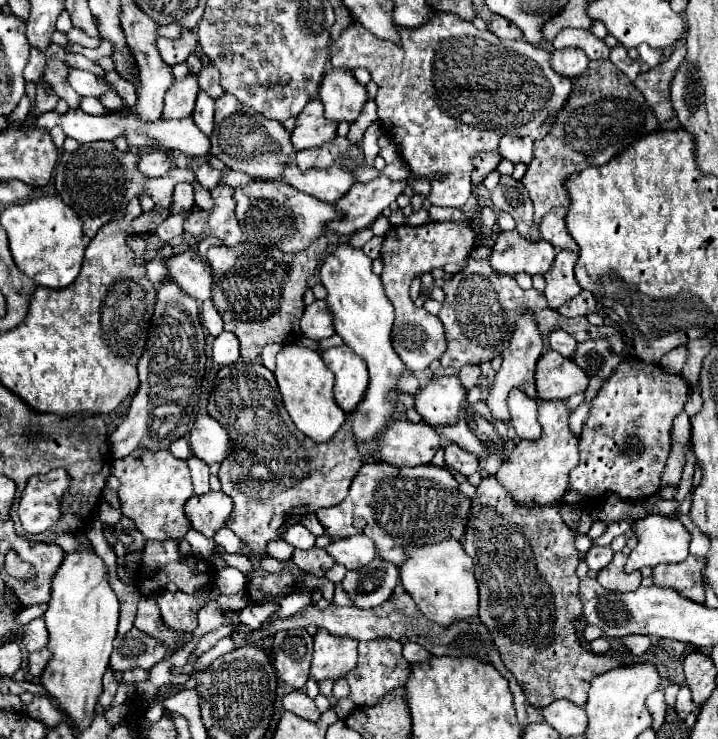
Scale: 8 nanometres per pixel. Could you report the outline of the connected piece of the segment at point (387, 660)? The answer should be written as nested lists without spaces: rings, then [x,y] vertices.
[[[377,638],[369,642],[359,642],[359,662],[357,668],[353,668],[353,674],[345,676],[351,688],[351,700],[359,706],[375,706],[381,696],[391,692],[393,688],[399,688],[407,682],[411,672],[409,662],[401,654],[401,642],[391,638]]]

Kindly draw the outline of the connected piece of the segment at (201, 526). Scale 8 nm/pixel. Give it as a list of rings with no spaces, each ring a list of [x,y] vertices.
[[[209,492],[203,496],[193,496],[185,506],[191,526],[207,538],[213,538],[219,528],[225,526],[233,512],[233,502],[223,492]]]

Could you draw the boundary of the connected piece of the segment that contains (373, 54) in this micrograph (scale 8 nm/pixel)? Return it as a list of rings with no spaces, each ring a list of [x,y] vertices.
[[[433,12],[429,22],[423,24],[421,28],[415,30],[407,30],[407,28],[399,28],[401,32],[401,46],[395,46],[393,42],[385,42],[379,40],[377,36],[373,36],[369,30],[361,28],[359,22],[353,22],[335,42],[331,42],[331,64],[335,68],[367,68],[371,74],[371,80],[379,86],[379,92],[375,96],[375,102],[379,106],[377,114],[381,120],[381,126],[385,130],[385,134],[391,138],[391,142],[397,146],[401,158],[409,164],[411,172],[417,176],[439,176],[439,180],[431,182],[431,204],[435,206],[449,206],[449,208],[461,208],[467,204],[469,196],[471,196],[471,170],[473,170],[473,156],[477,152],[489,152],[489,150],[497,150],[499,148],[499,140],[505,134],[513,134],[513,136],[529,136],[531,140],[541,140],[545,138],[545,134],[549,132],[549,126],[545,124],[545,120],[549,116],[553,116],[555,112],[559,112],[563,108],[563,104],[567,102],[571,90],[573,90],[573,82],[571,78],[559,76],[553,68],[551,68],[551,52],[537,48],[529,42],[523,40],[503,40],[497,38],[495,34],[491,34],[489,30],[477,30],[471,22],[465,22],[461,18],[457,18],[455,14],[445,14],[445,12]]]

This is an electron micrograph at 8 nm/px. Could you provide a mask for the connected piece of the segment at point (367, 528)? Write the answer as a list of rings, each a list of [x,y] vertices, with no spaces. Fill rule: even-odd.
[[[375,462],[361,466],[347,498],[333,508],[317,510],[317,518],[331,538],[349,538],[355,534],[369,536],[375,542],[377,554],[399,568],[405,562],[405,548],[409,546],[429,546],[445,538],[461,540],[469,510],[471,498],[459,490],[459,482],[447,468],[433,464],[397,468]],[[355,518],[361,518],[363,524],[357,526]]]

